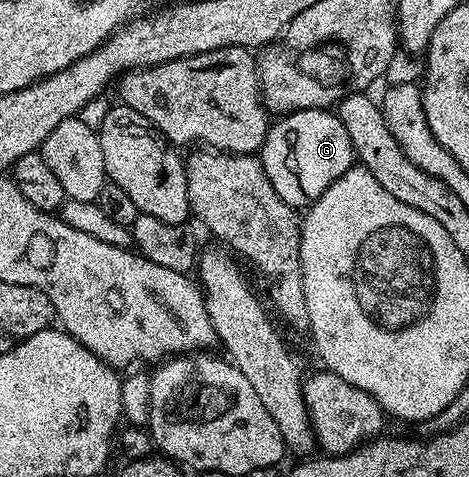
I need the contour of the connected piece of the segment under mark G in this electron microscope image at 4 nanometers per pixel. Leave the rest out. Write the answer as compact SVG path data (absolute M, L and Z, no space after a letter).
M332 109L290 111L277 119L280 120L269 126L258 158L266 169L266 177L270 177L270 185L274 185L274 193L278 193L286 205L307 209L330 189L334 180L353 167L350 133L346 133L346 125L342 125L339 114Z

